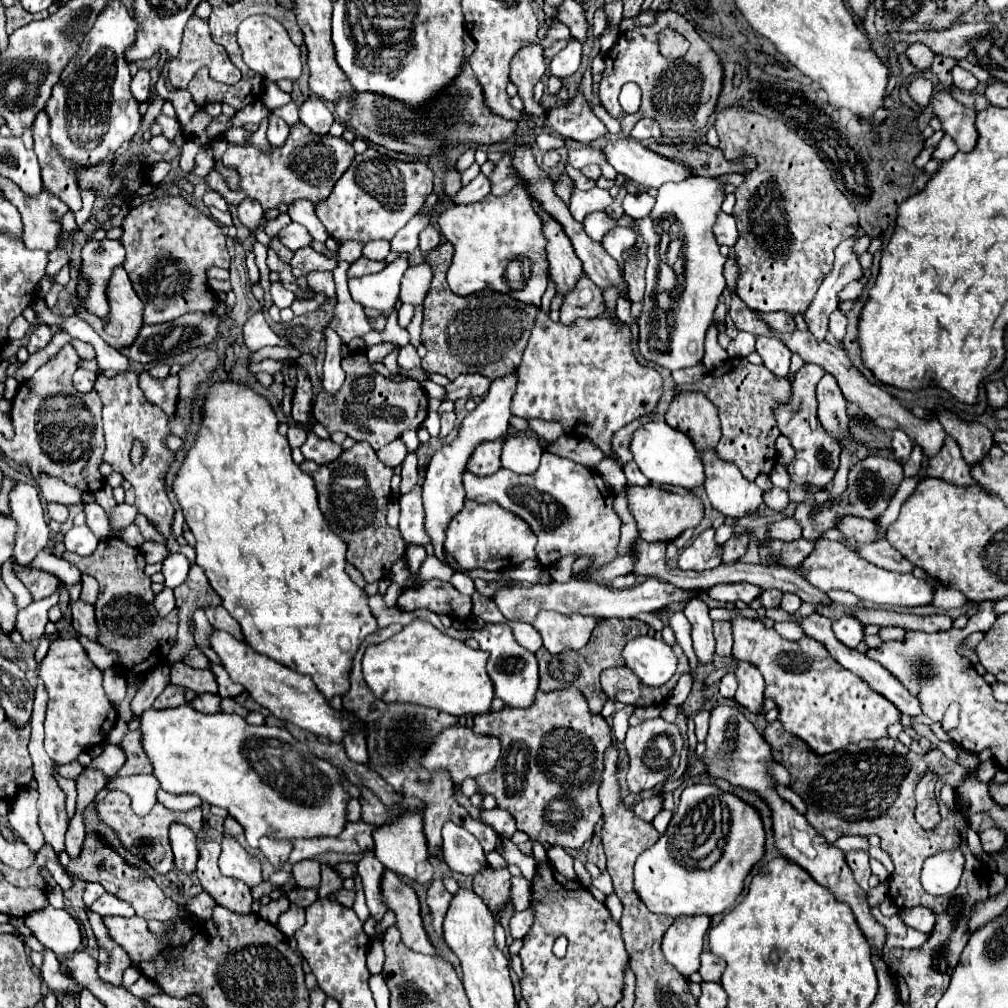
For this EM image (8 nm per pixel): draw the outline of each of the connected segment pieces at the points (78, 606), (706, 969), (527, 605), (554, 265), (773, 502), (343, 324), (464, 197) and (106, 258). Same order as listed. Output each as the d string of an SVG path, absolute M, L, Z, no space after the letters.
M82 600L72 604L72 628L84 634L88 640L96 640L96 622L94 622L94 606Z
M704 950L702 956L700 956L700 962L702 964L700 964L698 972L700 972L702 980L706 980L706 982L718 982L720 976L722 976L722 972L724 972L724 960L720 960L712 952Z
M572 578L566 584L550 582L550 584L536 584L530 588L524 588L524 586L500 588L492 596L492 600L498 604L498 608L508 620L518 620L528 624L532 624L532 620L540 610L554 610L560 614L584 614L584 616L596 616L596 618L634 618L640 612L658 612L660 608L680 602L684 598L692 598L692 594L688 590L662 582L658 578L646 578L642 584L636 584L628 590L602 588L592 582L584 582L584 580L580 582Z
M530 196L530 200L536 212L544 216L544 238L548 238L546 258L550 264L550 276L556 282L558 290L556 298L551 301L550 310L558 310L562 304L562 294L570 290L576 284L576 280L584 274L582 264L572 252L572 242L568 240L568 236L564 236L564 228L560 228L560 224L556 224L556 220L552 220L552 216L544 212L544 208L540 208L540 202L534 196Z
M775 486L763 495L763 500L767 507L779 513L790 503L787 492Z
M340 262L334 269L334 282L336 282L336 306L334 316L326 324L326 328L336 330L340 338L360 338L366 332L372 331L372 326L364 314L364 306L356 304L348 292L347 271L350 264Z
M480 172L470 184L462 186L462 190L460 190L458 194L444 196L444 200L450 202L450 204L474 204L474 202L482 200L486 194L490 194L490 182L488 182L488 178Z
M92 240L82 248L82 272L90 278L90 292L86 296L86 308L104 318L108 314L106 302L106 284L110 272L124 262L124 246L120 240Z

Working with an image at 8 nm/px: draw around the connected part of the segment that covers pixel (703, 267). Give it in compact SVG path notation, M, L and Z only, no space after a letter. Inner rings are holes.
M690 176L682 182L668 182L658 188L656 196L656 206L654 210L640 220L634 220L630 216L624 216L618 220L618 224L636 228L640 236L644 236L644 242L648 244L648 266L646 266L646 296L644 296L644 310L638 318L640 326L640 342L638 342L638 352L668 370L678 370L686 366L696 366L702 356L704 356L704 336L708 326L712 324L714 308L718 304L718 296L724 292L724 262L726 258L720 254L720 246L716 244L712 226L716 224L716 216L720 214L722 202L726 198L726 184L722 184L716 176ZM672 240L680 240L680 256L682 256L682 268L678 268L680 282L676 290L670 292L670 296L676 302L672 320L674 320L674 330L670 330L666 348L656 350L650 346L650 326L656 320L652 316L654 310L658 310L658 300L656 300L656 286L658 286L658 264L666 260L666 250Z

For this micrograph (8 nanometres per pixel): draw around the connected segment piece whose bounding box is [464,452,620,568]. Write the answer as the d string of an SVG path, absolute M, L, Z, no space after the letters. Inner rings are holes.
M546 452L534 474L518 476L508 470L498 470L490 476L476 476L464 470L464 490L468 500L480 504L498 502L504 510L514 512L524 518L532 532L538 536L536 552L544 568L554 566L566 554L592 554L592 566L600 566L616 558L616 546L620 540L620 518L612 508L614 494L610 494L596 474L596 470L586 468L574 460ZM552 502L556 504L554 524L552 524Z

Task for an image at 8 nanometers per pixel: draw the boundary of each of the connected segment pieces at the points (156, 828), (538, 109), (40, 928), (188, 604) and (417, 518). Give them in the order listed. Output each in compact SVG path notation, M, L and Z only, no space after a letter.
M108 792L108 796L104 800L98 802L98 812L100 812L100 818L118 832L122 844L134 852L134 854L140 854L158 874L166 874L174 868L174 856L172 856L172 848L170 848L170 840L168 840L168 828L172 822L180 822L180 824L186 824L188 828L192 828L192 832L200 832L202 828L202 810L196 808L196 810L188 810L188 812L174 812L174 810L168 810L166 806L162 804L156 804L152 808L152 812L144 818L140 818L138 814L134 814L134 810L130 808L130 796L126 792Z
M526 44L512 58L510 80L518 86L518 96L524 100L524 110L532 116L544 116L546 110L532 100L532 88L542 78L546 70L546 60L542 56L540 44Z
M50 904L40 912L26 916L24 924L40 940L40 944L50 948L60 960L72 956L72 952L76 952L82 944L78 922L66 910L56 910Z
M192 564L188 578L184 584L174 588L174 596L176 596L176 606L180 610L180 624L178 624L178 642L176 648L172 648L170 652L170 662L182 660L188 650L192 650L194 638L192 638L192 614L198 608L216 608L222 604L220 596L212 590L212 586L208 584L208 578L204 576L202 568Z
M422 478L418 482L418 486L410 492L410 494L404 494L398 498L400 502L400 534L404 538L404 548L408 550L410 544L416 544L416 546L426 546L430 544L430 536L424 532L424 508L422 508L422 498L420 498L420 492L422 492Z

